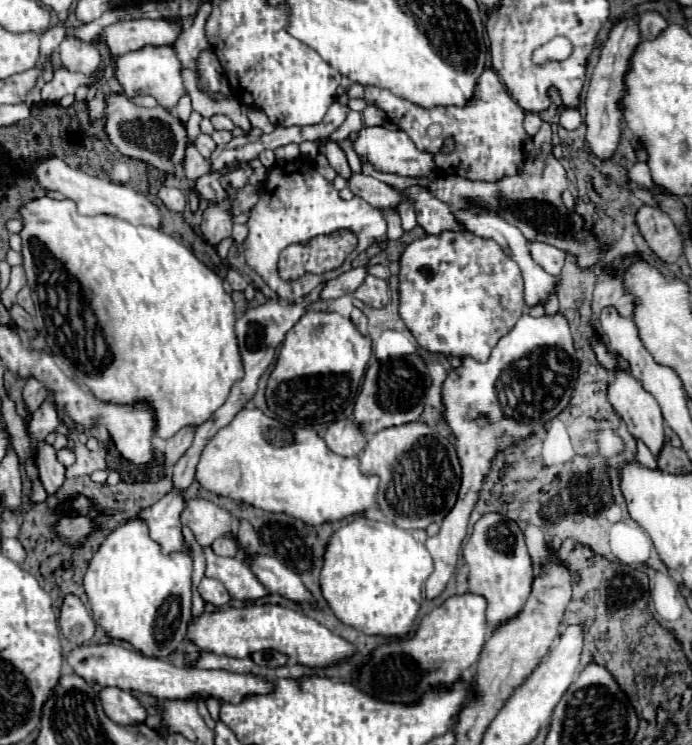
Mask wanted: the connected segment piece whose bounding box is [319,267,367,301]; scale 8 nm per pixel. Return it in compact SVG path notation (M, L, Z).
M359 267L359 269L351 269L343 275L339 275L337 279L331 279L325 283L325 287L321 289L319 293L319 299L321 301L333 301L337 297L343 297L343 295L351 295L365 279L367 275L367 267Z

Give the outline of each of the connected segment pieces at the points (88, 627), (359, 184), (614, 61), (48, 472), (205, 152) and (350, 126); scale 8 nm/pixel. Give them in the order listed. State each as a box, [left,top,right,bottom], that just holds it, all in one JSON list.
[[59,595,95,645],[349,173,403,211],[585,19,641,161],[35,441,65,495],[195,135,217,159],[331,111,363,141]]

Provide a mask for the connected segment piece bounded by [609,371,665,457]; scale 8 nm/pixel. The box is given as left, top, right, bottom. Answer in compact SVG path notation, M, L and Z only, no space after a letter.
M617 371L617 373L613 373L613 379L609 383L609 403L615 407L615 411L621 415L621 419L627 423L627 429L637 439L641 439L655 457L659 457L661 455L661 449L665 445L665 433L663 433L661 407L655 401L655 397L651 393L647 393L643 389L643 385L637 379L633 379L631 373Z

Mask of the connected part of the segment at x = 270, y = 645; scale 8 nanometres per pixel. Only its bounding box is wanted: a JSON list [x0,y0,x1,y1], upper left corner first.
[187,605,357,667]

